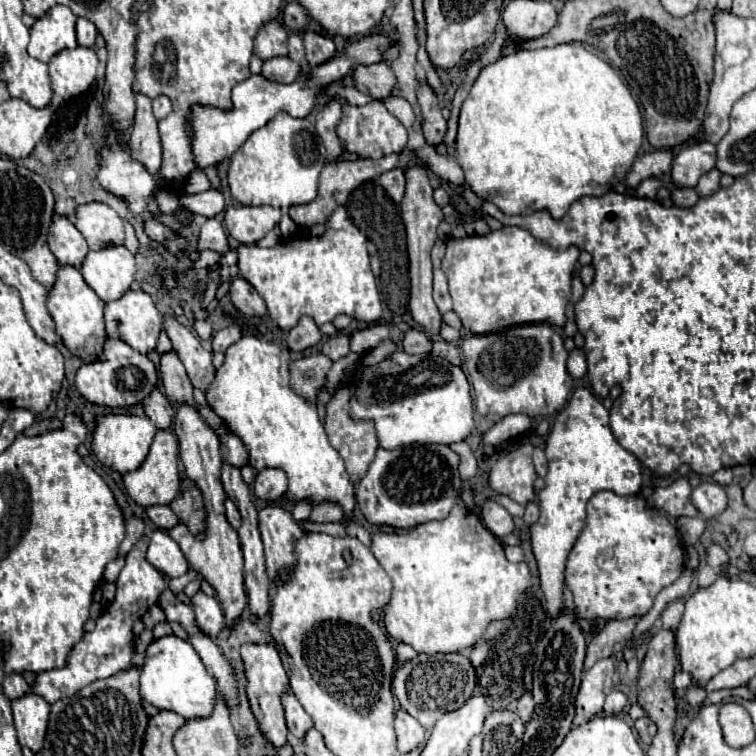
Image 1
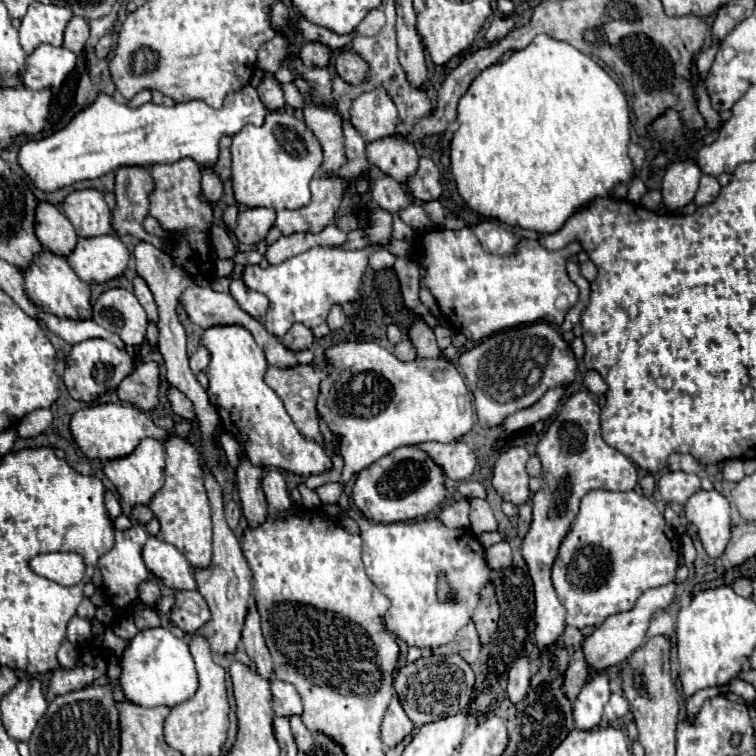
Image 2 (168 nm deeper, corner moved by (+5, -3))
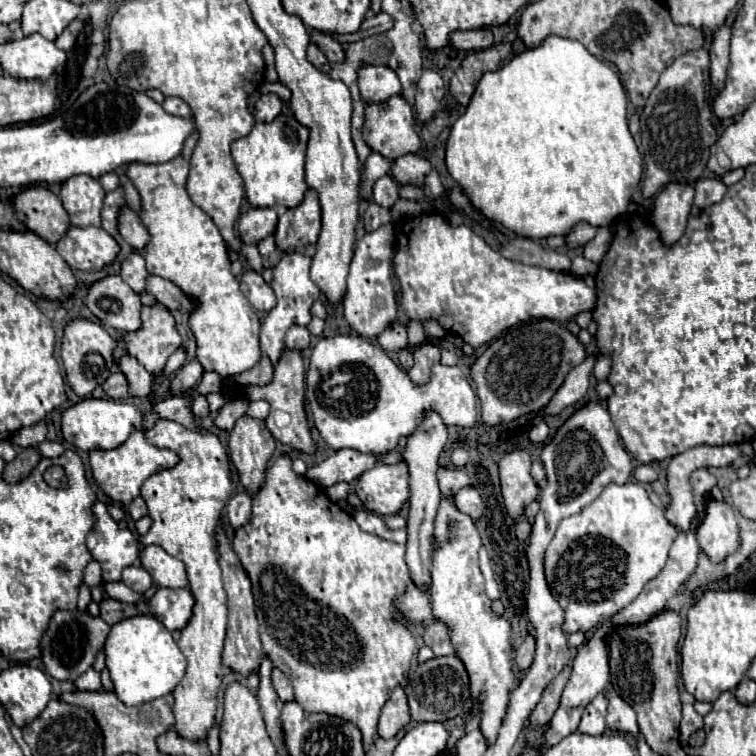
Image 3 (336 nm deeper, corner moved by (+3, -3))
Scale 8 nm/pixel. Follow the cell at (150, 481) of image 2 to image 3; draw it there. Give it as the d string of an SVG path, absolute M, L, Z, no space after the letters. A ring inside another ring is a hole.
M132 432L128 440L114 448L114 450L90 450L90 468L92 468L92 478L100 486L100 490L110 496L114 502L120 502L128 506L136 496L140 496L140 486L142 482L162 470L162 468L172 468L178 462L178 456L170 450L160 450L152 444L146 442L142 432Z

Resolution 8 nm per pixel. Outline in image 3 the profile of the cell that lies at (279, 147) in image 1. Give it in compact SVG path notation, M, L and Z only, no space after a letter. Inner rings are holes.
M280 114L270 124L254 124L252 132L232 144L232 158L238 174L244 180L244 188L248 188L248 202L260 208L284 206L296 208L308 186L304 182L304 160L306 160L306 144L310 130L302 126L294 116Z

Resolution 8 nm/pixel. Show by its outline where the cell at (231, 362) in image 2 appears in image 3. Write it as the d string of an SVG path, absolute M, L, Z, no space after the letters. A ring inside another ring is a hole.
M198 132L186 138L182 152L174 160L166 164L130 164L126 174L140 194L142 204L138 216L150 234L150 242L140 250L146 260L146 270L148 274L174 282L198 304L188 318L198 344L198 360L206 372L218 372L228 378L250 370L260 360L260 318L240 292L238 278L230 272L228 248L216 224L186 192L188 164L196 142Z

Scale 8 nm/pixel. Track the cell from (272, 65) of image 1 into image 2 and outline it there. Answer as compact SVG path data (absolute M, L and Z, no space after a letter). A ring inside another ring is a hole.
M266 72L260 86L258 86L258 94L262 98L262 102L270 108L270 110L278 110L284 106L284 92L282 92L282 86L280 82L276 80L274 74Z

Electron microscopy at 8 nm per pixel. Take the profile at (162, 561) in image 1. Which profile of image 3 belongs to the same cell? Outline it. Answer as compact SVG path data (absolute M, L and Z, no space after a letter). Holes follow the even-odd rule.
M154 544L146 546L140 552L140 562L150 572L154 584L166 586L166 588L186 588L188 586L184 562L170 556L164 548L154 546Z

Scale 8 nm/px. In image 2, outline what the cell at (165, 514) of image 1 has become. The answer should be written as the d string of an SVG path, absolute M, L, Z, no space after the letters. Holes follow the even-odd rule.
M134 506L132 518L134 518L138 524L148 524L148 522L154 518L154 514L152 514L152 510L150 510L148 506Z

